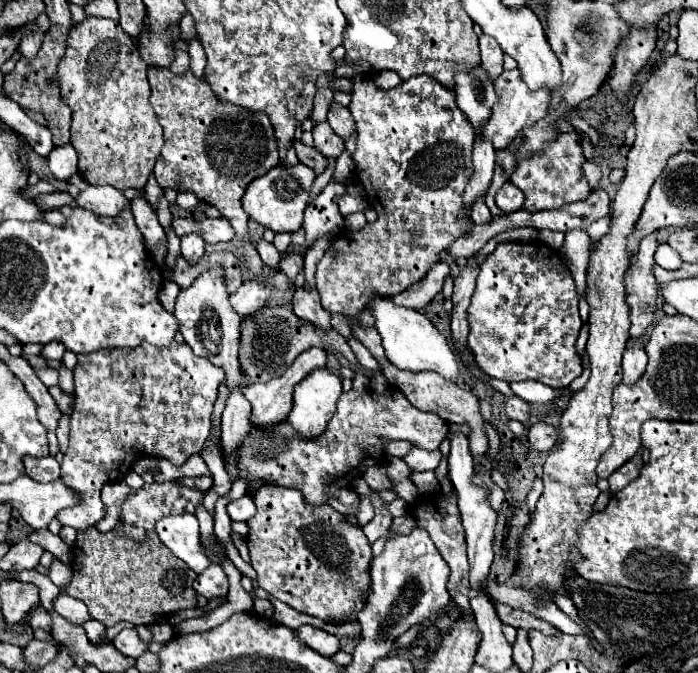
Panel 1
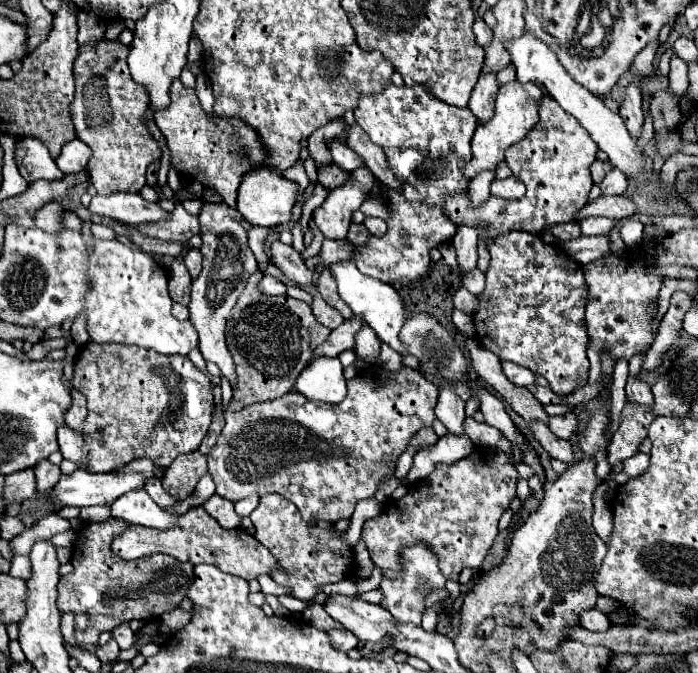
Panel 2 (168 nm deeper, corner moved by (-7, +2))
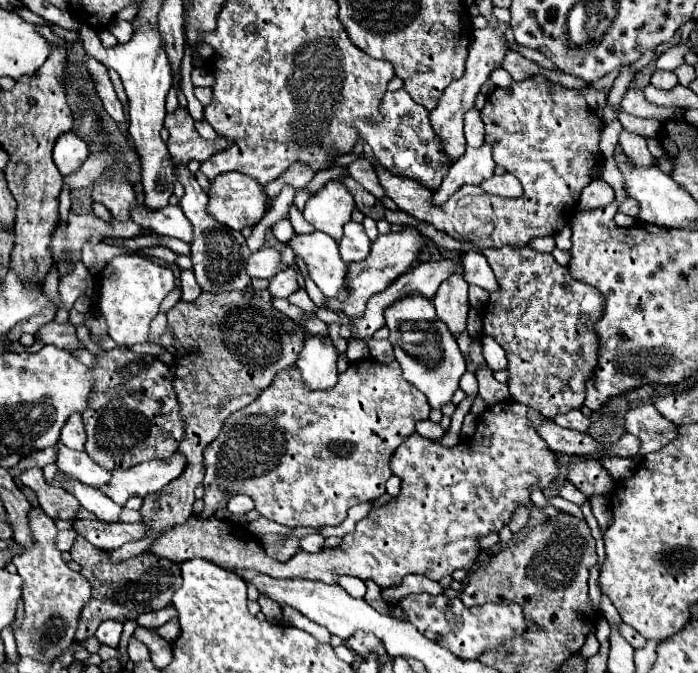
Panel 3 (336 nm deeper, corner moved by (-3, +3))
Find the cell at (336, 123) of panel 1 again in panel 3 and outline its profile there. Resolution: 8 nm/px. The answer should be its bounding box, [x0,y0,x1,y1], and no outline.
[373,75,601,247]

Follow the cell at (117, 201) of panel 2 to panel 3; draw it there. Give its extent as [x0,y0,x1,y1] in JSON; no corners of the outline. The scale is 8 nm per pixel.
[129,205,191,243]

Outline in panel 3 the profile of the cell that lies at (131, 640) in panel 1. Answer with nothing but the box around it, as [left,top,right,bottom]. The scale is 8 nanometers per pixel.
[95,621,123,647]

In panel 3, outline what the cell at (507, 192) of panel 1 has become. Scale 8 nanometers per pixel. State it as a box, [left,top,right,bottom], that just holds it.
[481,173,523,197]

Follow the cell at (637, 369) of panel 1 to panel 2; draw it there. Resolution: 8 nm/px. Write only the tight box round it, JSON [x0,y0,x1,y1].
[627,378,653,406]

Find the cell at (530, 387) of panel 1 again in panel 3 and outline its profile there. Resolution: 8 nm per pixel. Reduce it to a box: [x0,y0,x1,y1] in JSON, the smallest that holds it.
[481,335,507,371]

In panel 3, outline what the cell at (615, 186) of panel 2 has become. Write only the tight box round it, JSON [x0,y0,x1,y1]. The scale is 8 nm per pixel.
[579,179,615,211]

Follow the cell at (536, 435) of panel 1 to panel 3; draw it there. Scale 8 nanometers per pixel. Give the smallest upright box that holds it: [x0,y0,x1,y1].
[553,409,589,431]

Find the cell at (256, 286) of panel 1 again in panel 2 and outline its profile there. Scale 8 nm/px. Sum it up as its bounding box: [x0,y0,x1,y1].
[259,276,287,296]

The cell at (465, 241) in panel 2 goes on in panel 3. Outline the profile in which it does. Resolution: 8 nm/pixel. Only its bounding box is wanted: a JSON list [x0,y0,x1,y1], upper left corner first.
[433,273,469,333]

